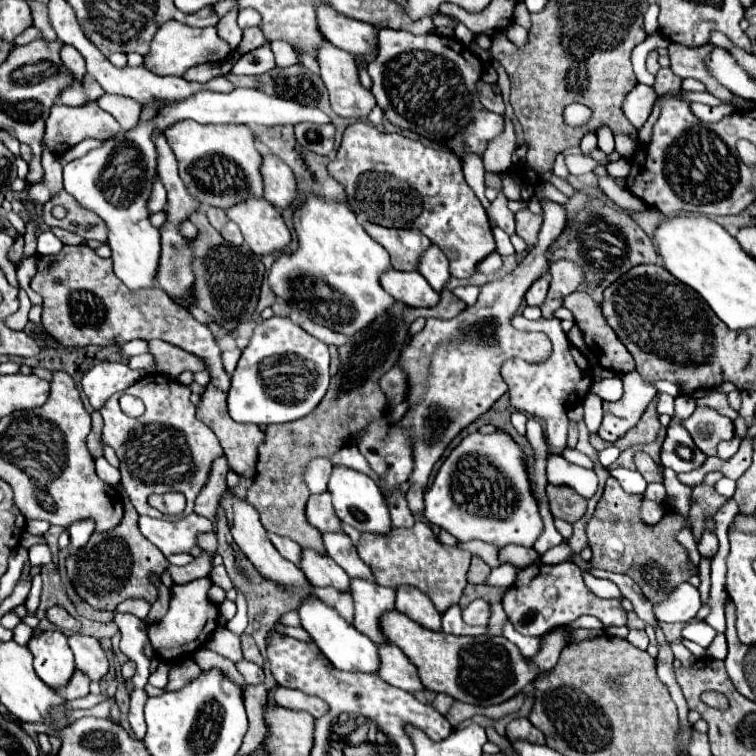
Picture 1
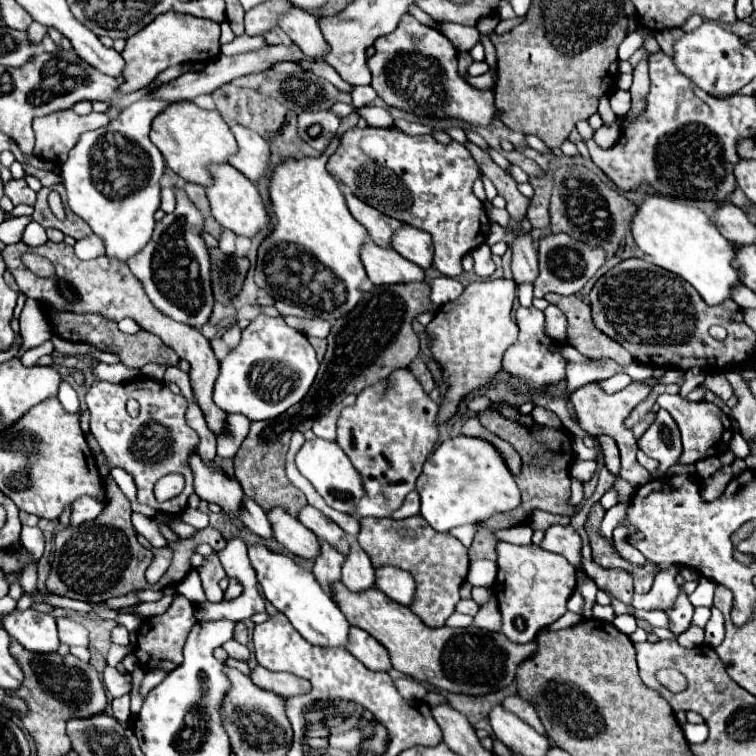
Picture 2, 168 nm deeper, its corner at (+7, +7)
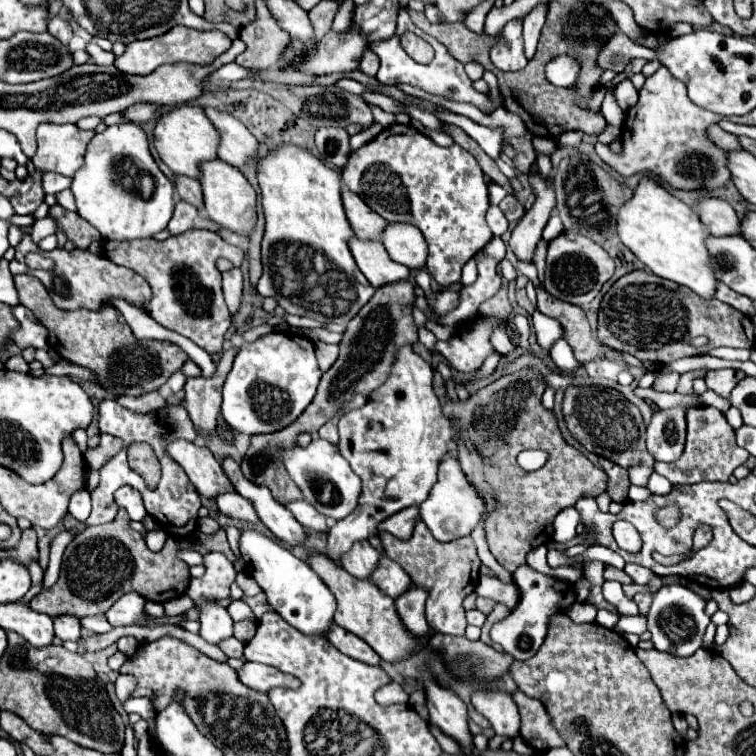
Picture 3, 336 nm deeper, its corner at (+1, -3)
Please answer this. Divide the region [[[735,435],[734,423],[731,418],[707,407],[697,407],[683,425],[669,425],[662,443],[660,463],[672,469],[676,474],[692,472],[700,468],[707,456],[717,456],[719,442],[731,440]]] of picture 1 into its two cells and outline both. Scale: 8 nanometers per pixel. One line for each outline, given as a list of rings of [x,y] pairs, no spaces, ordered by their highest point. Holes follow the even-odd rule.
[[[697,407],[690,417],[683,421],[691,439],[707,456],[717,456],[719,442],[731,440],[735,435],[731,418],[707,407]]]
[[[669,425],[660,454],[662,466],[681,474],[700,468],[706,459],[707,453],[696,446],[685,426]]]

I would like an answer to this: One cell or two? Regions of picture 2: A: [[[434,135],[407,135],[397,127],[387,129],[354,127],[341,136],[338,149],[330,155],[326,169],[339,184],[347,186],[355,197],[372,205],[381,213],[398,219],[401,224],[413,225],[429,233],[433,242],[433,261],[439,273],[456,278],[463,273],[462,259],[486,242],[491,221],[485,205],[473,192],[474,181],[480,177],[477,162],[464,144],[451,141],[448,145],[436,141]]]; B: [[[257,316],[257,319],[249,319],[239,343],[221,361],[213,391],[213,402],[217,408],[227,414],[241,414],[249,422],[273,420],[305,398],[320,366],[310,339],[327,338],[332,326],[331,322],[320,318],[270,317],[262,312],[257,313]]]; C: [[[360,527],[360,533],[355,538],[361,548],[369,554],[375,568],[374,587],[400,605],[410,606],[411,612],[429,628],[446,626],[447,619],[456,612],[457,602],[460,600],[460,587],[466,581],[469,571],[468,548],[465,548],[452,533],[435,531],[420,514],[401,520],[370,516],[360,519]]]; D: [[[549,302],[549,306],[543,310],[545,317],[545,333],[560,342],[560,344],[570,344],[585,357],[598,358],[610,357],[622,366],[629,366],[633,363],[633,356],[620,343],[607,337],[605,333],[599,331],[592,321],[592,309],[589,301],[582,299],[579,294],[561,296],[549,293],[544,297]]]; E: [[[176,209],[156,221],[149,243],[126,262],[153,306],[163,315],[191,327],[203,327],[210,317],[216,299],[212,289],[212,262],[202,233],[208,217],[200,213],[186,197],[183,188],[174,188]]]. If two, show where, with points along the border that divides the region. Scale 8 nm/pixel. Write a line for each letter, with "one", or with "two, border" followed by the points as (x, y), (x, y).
A: one
B: two, border (284, 317), (284, 320), (290, 326), (302, 332), (309, 339)
C: two, border (375, 568), (381, 564), (392, 564), (403, 568), (412, 577), (414, 587), (410, 605)
D: two, border (549, 304), (555, 305), (564, 314), (567, 342)
E: one

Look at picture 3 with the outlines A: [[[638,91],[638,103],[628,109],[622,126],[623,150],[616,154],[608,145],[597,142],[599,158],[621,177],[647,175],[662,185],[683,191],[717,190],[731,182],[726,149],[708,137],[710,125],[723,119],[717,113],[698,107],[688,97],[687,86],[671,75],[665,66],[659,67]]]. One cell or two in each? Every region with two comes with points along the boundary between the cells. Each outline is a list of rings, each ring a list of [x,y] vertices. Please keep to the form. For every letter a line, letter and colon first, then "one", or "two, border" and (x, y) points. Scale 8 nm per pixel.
A: one

